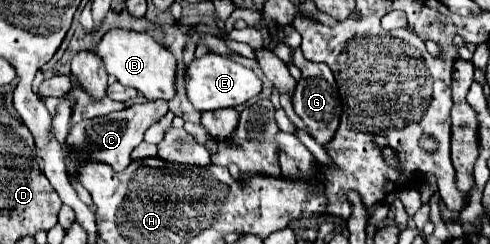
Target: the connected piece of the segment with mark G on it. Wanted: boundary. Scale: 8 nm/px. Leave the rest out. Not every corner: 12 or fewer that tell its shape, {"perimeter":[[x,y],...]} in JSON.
{"perimeter":[[301,48],[293,110],[315,142],[333,138],[341,98],[327,64],[309,62]]}

